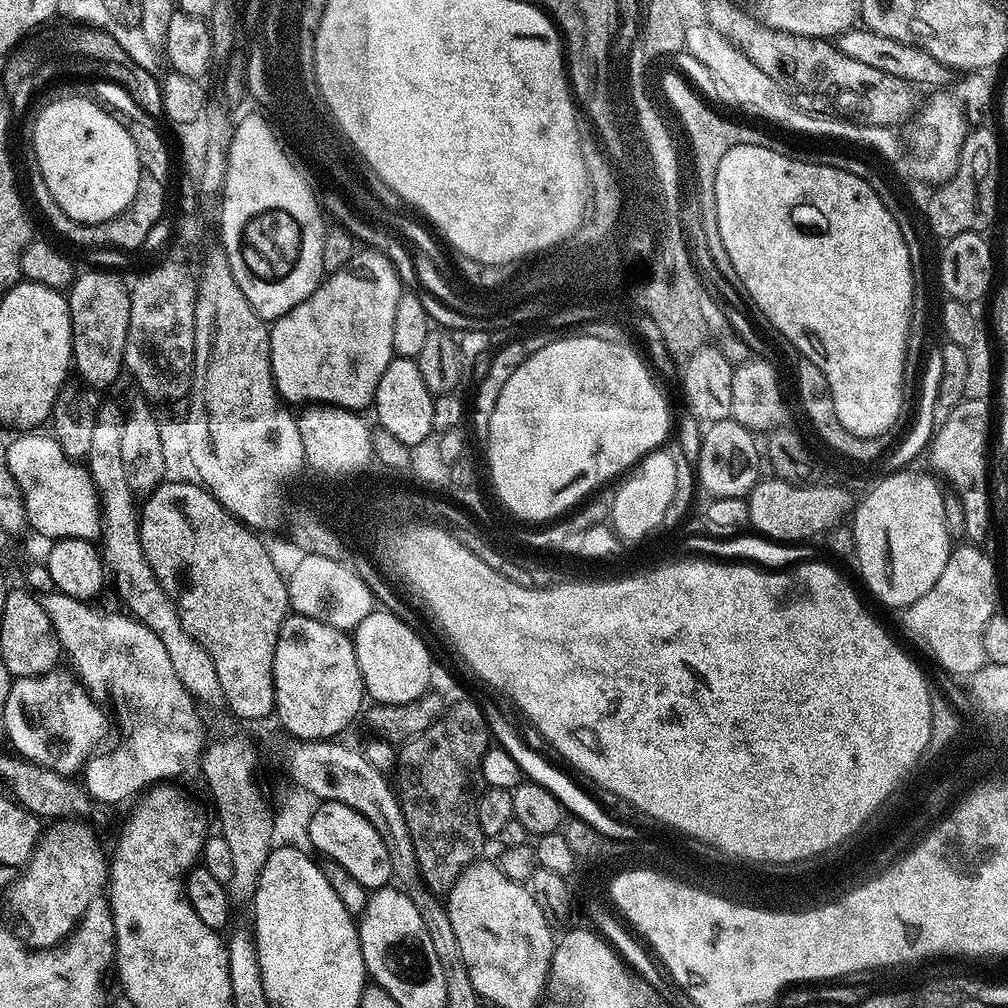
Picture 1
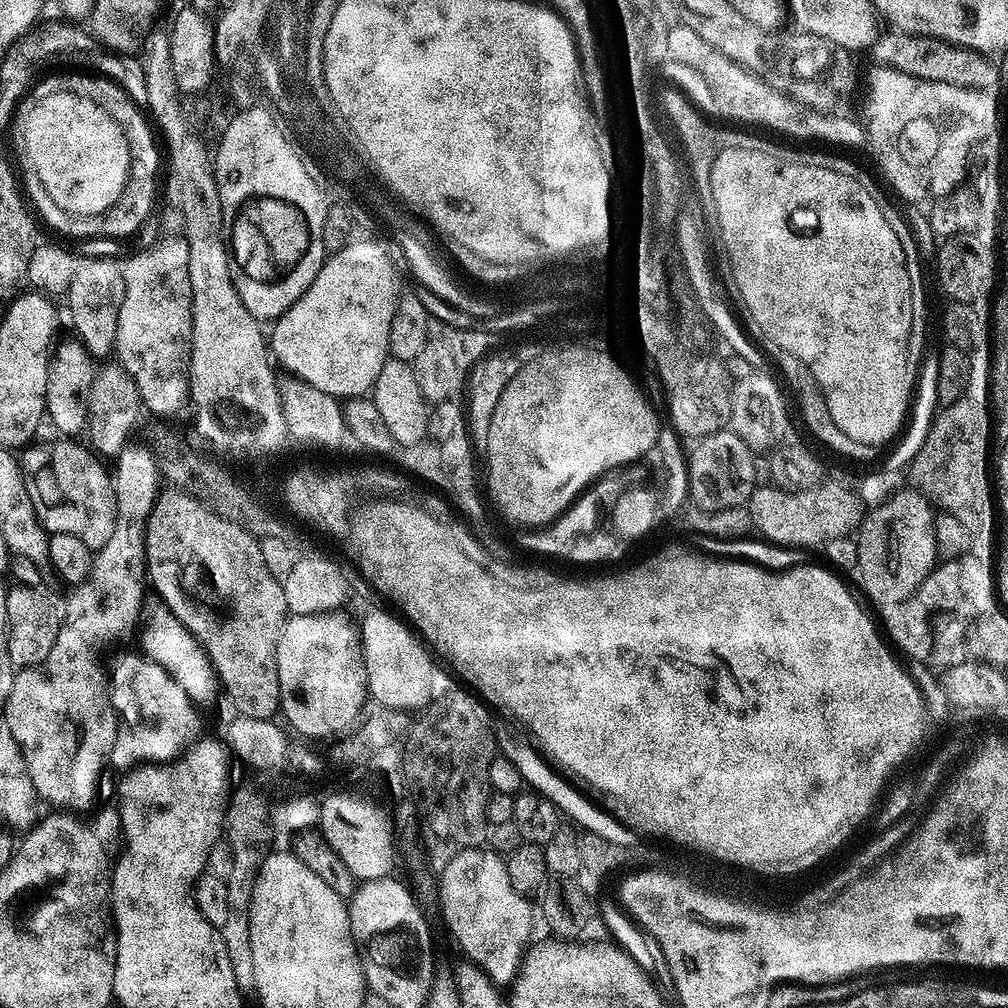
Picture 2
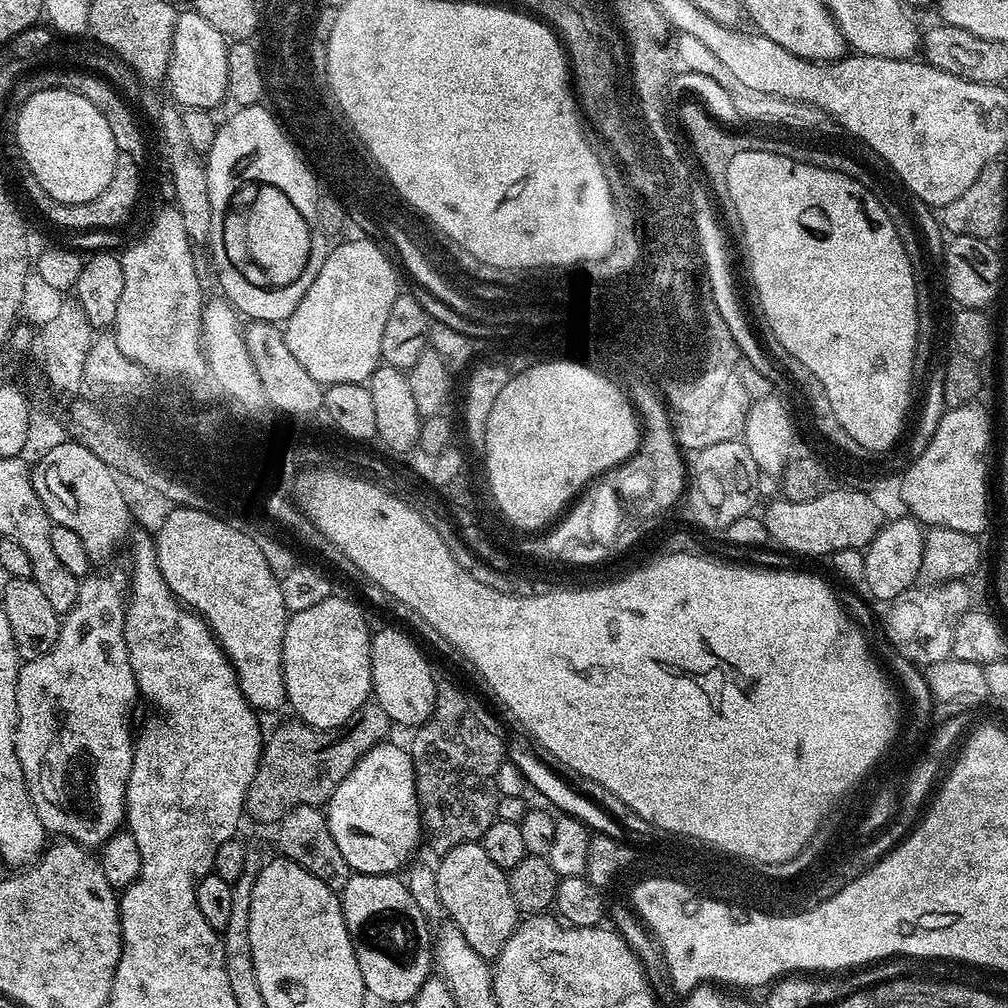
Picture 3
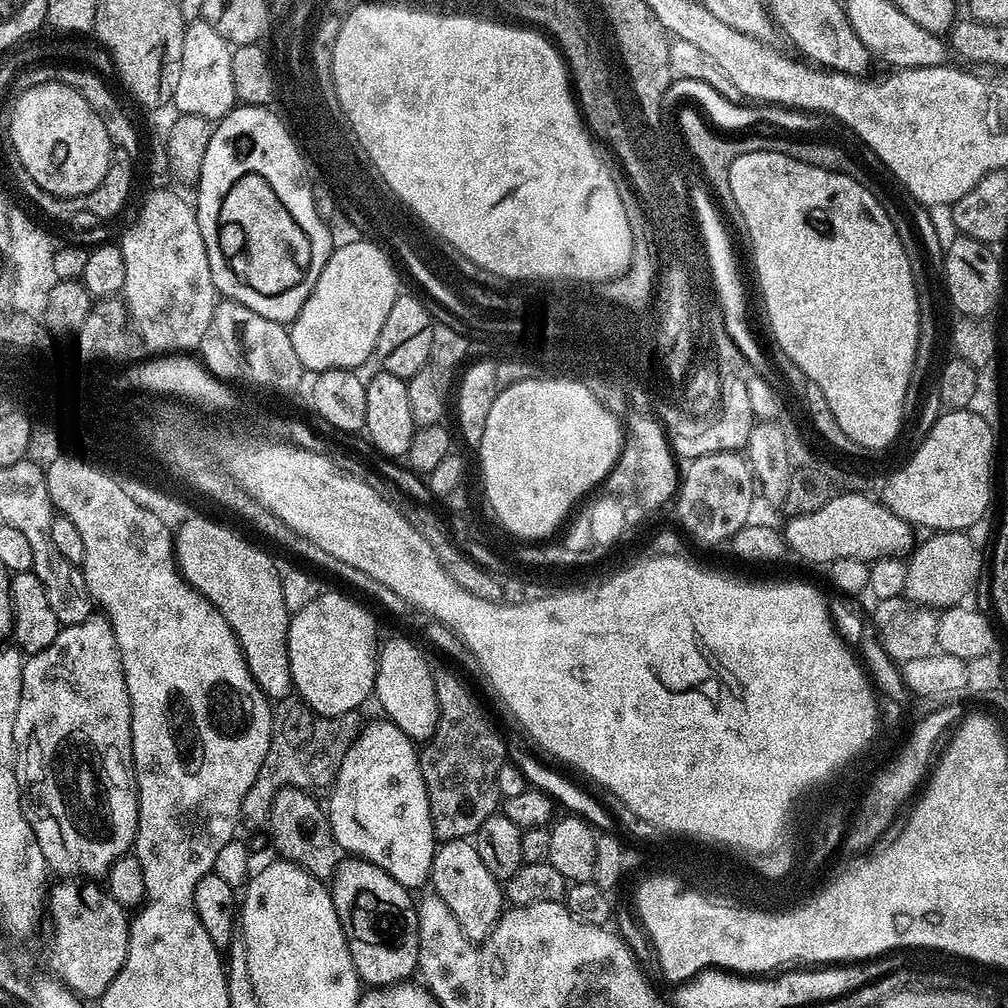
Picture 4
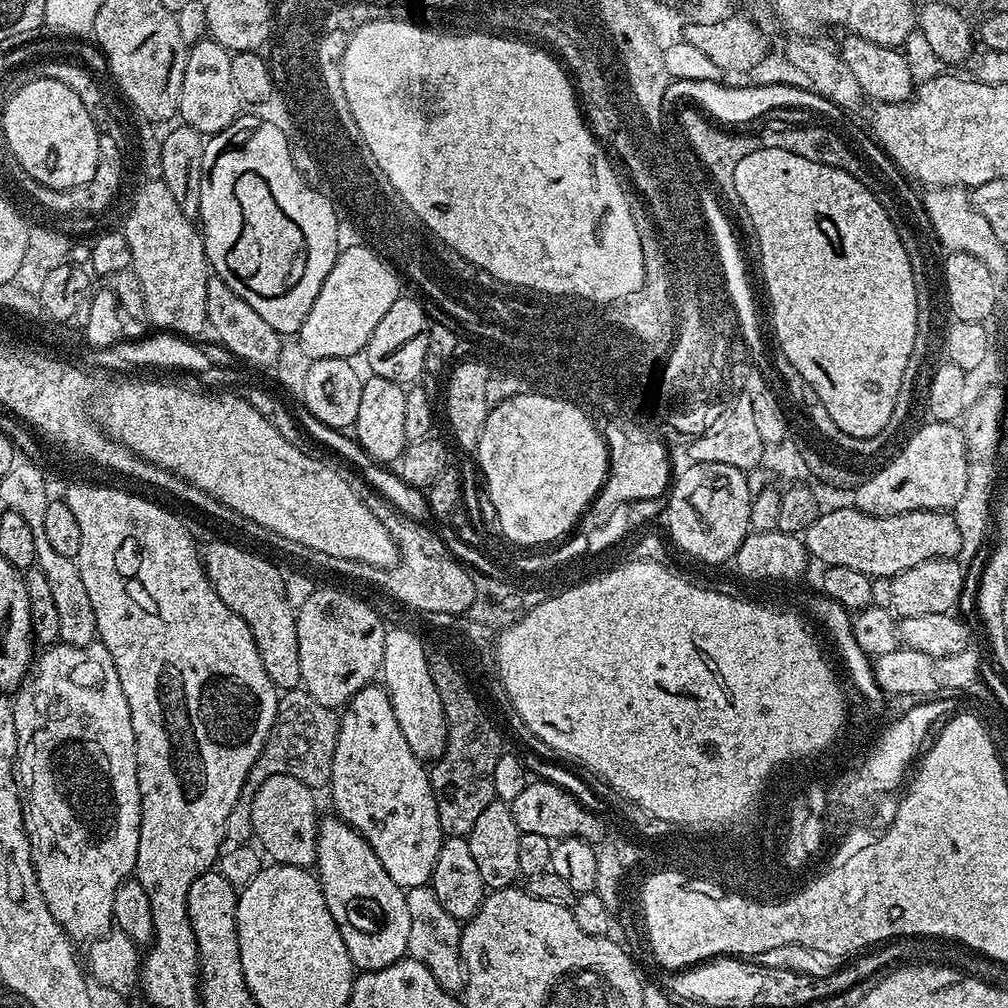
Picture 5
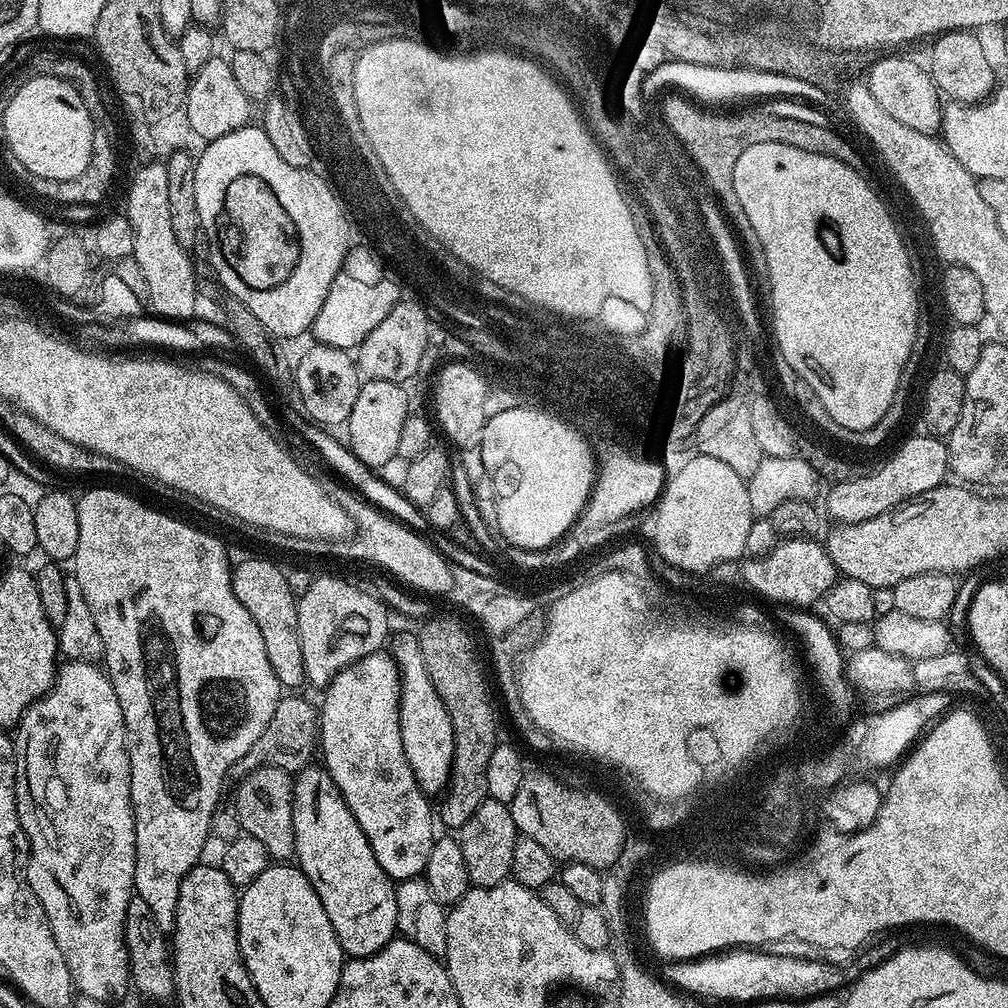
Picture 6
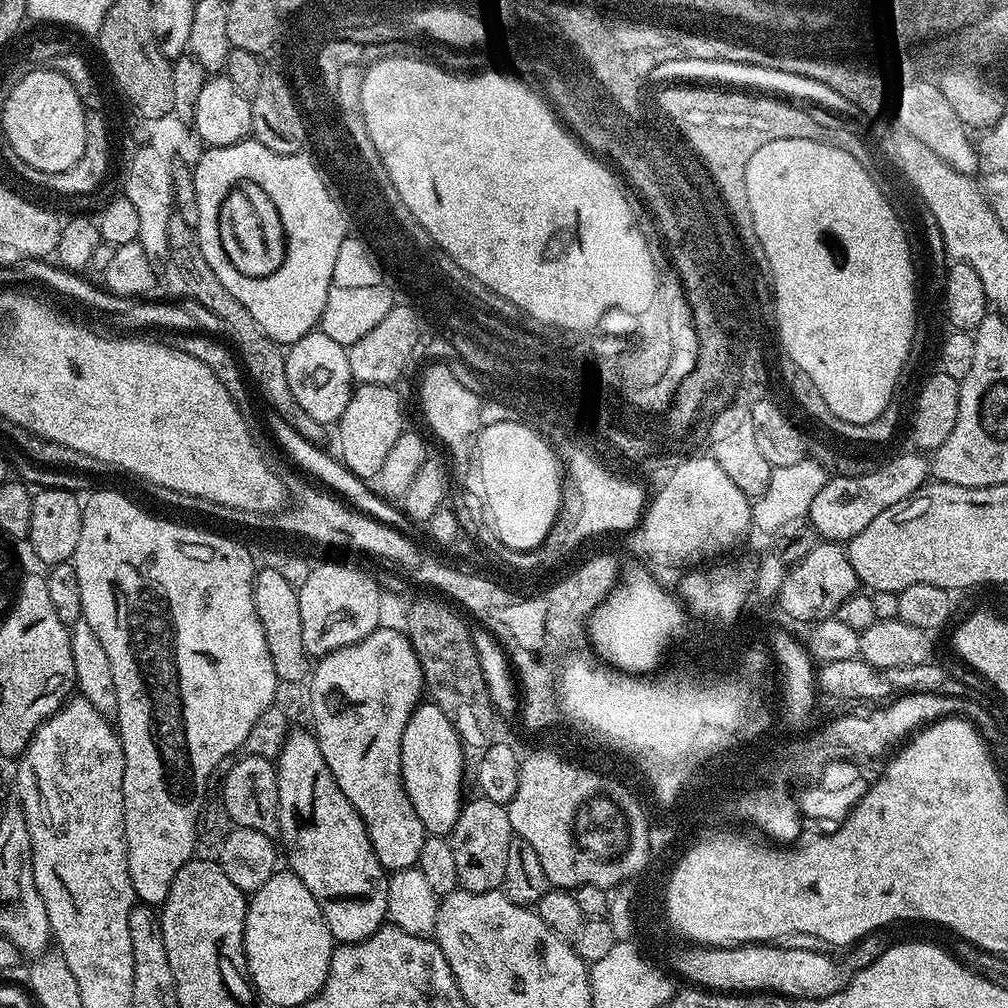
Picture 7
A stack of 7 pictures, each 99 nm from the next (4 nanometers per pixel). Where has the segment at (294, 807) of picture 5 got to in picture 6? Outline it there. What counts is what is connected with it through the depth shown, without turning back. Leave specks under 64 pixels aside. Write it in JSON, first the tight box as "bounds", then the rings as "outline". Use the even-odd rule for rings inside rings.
{"bounds":[234,762,296,862],"outline":[[[268,762],[265,768],[256,768],[240,780],[234,803],[236,821],[243,835],[258,838],[266,846],[269,857],[276,862],[288,862],[296,855],[294,842],[294,802],[292,801],[293,777],[275,763]],[[276,767],[276,768],[275,768]]]}

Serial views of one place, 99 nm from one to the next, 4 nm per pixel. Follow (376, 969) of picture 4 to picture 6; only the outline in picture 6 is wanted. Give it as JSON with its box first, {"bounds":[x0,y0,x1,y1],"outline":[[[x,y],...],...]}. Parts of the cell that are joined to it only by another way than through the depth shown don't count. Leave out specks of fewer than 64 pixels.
{"bounds":[292,767,397,957],"outline":[[[312,767],[301,768],[295,773],[292,781],[294,842],[296,843],[294,860],[304,877],[310,882],[310,886],[314,886],[314,894],[318,894],[322,902],[322,910],[326,910],[326,918],[330,918],[330,926],[334,926],[334,934],[342,946],[345,957],[369,956],[389,944],[397,935],[396,884],[388,877],[386,870],[378,866],[378,858],[374,858],[374,850],[370,850],[370,842],[366,842],[366,834],[362,834],[362,826],[358,826],[354,814],[350,814],[350,806],[346,806],[327,768]]]}

